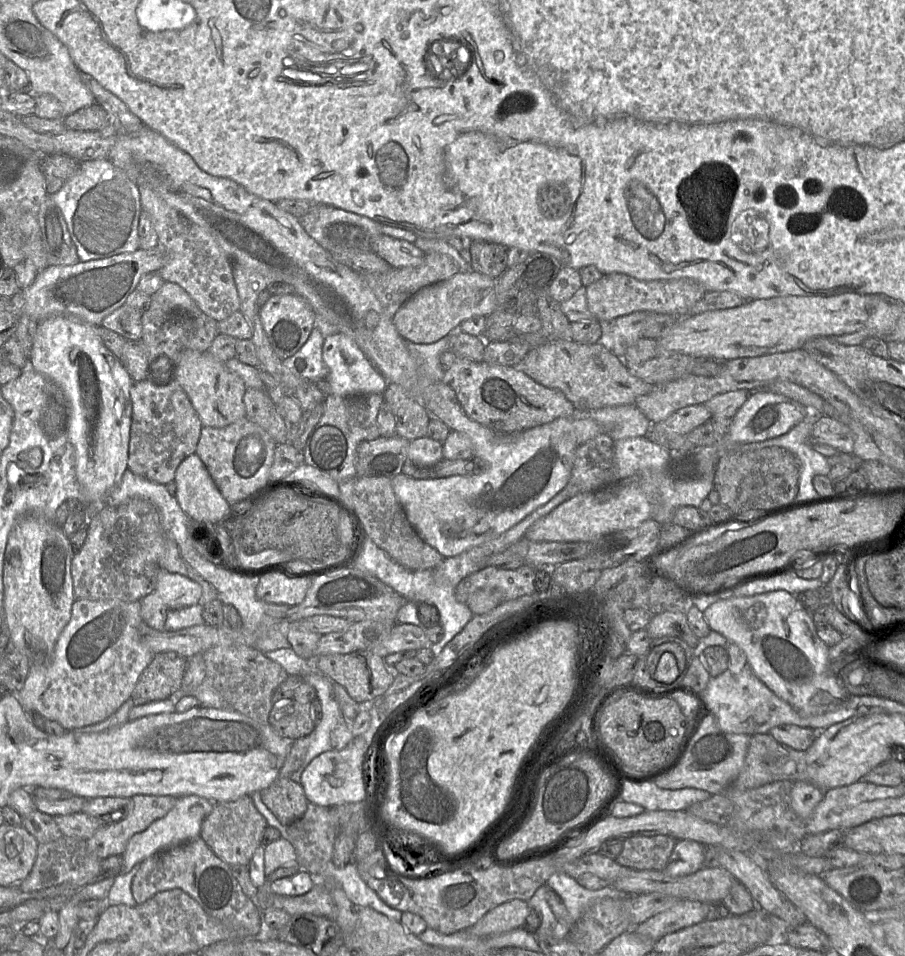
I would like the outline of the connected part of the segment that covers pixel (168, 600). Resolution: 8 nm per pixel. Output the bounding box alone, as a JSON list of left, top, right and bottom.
[153,570,202,609]

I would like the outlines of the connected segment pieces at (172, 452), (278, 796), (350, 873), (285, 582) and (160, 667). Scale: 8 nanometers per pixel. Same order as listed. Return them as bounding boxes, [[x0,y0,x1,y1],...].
[[128,379,202,485],[260,777,308,825],[317,860,402,922],[256,572,312,606],[131,652,188,705]]

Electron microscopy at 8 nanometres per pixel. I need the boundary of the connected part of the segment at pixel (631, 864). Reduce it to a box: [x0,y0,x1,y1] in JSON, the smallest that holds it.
[615,835,676,871]

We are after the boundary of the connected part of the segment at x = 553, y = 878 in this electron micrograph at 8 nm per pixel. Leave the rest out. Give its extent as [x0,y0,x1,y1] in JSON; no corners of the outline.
[546,873,633,921]

